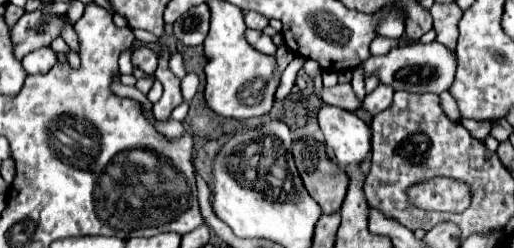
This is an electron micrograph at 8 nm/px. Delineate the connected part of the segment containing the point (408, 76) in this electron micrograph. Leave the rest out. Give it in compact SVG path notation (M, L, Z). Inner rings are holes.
M414 42L408 46L398 46L384 56L372 56L364 64L364 72L376 74L382 84L392 86L394 90L404 90L412 94L442 94L454 82L456 72L456 54L440 42Z

